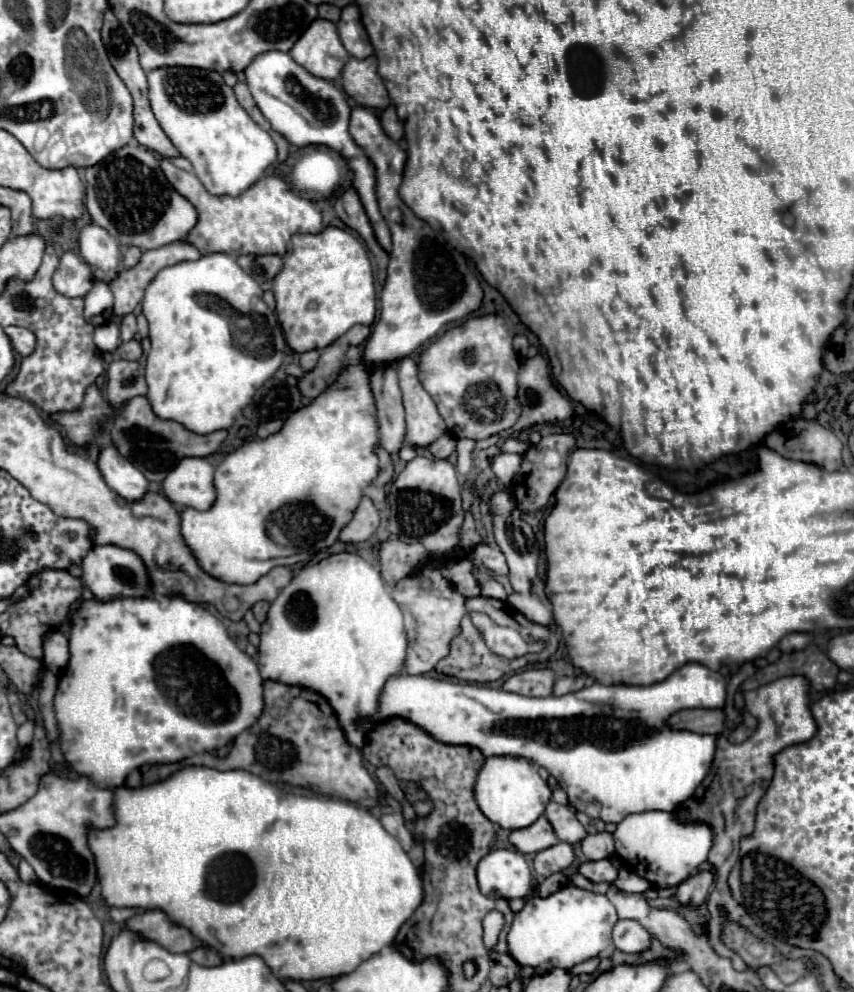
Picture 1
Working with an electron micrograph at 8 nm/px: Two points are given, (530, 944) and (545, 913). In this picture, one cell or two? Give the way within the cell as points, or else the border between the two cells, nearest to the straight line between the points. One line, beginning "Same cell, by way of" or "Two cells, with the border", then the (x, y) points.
Same cell, by way of (537, 929)

